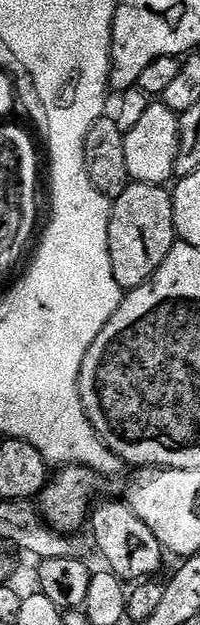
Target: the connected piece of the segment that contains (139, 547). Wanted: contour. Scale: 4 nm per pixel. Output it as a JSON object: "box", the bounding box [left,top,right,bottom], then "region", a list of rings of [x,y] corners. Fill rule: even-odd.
{"box":[88,499,164,582],"region":[[[125,499],[106,500],[91,511],[88,528],[94,531],[94,544],[100,555],[106,559],[105,567],[123,582],[146,582],[162,568],[164,549],[161,542],[144,526],[142,519],[128,507]]]}

